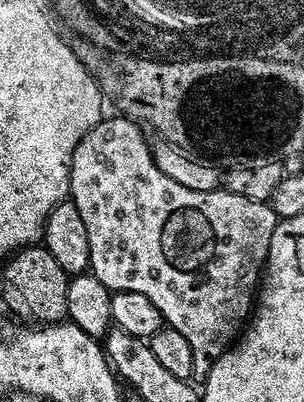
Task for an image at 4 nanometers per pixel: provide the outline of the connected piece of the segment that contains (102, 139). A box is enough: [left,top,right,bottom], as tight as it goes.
[69,116,279,375]

